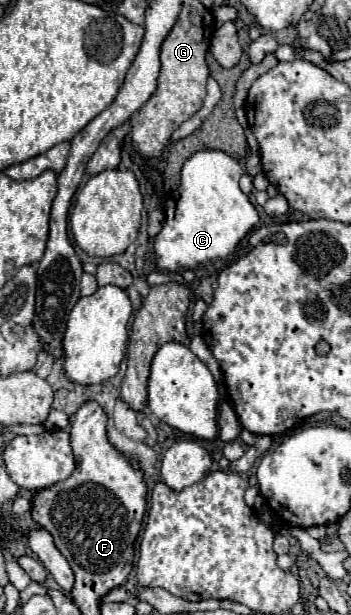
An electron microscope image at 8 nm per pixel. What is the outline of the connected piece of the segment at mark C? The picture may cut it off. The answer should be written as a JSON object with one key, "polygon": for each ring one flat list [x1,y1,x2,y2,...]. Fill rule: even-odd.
{"polygon":[[205,149,189,157,181,171,181,187,172,192,175,207,165,207,165,221,155,237,159,269,181,271,205,261,229,257,239,241,259,223,259,213,239,189,243,167,223,151]]}

